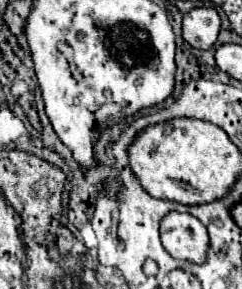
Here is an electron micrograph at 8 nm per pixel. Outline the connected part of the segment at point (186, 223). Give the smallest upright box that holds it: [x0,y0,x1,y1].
[161,211,209,263]

